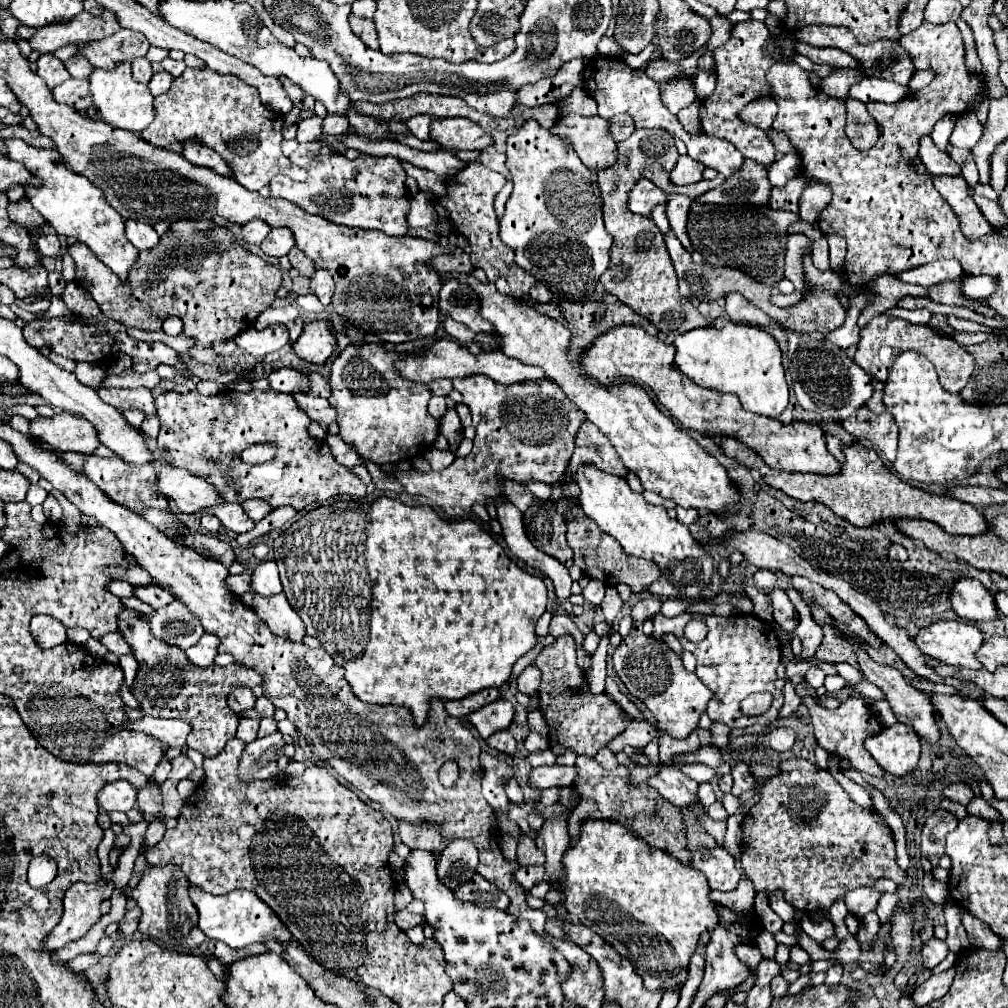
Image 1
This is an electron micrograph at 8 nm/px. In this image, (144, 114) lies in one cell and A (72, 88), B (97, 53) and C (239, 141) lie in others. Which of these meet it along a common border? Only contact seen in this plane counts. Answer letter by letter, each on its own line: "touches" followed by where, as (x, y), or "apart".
A: touches (90, 91)
B: touches (112, 69)
C: touches (153, 119)

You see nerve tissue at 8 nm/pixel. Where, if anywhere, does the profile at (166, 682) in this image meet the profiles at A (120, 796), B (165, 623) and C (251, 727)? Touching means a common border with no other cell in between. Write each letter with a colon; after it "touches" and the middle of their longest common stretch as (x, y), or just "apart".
A: apart
B: touches (162, 638)
C: touches (237, 727)

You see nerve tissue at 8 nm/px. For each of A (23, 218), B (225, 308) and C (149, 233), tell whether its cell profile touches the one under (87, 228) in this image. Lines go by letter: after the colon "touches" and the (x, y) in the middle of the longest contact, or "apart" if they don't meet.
A: touches (35, 210)
B: touches (102, 261)
C: touches (127, 238)

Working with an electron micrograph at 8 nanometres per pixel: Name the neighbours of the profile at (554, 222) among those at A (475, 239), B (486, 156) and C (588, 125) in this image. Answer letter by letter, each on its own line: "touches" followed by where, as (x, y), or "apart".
A: touches (514, 255)
B: touches (505, 164)
C: touches (573, 148)

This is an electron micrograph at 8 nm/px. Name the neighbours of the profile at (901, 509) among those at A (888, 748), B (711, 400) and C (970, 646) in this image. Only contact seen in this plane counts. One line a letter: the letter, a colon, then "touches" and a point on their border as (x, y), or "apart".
A: apart
B: touches (806, 472)
C: apart

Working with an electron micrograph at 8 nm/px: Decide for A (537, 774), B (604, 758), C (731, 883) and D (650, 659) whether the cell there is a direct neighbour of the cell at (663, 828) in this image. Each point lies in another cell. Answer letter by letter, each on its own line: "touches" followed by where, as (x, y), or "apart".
A: touches (575, 774)
B: touches (602, 766)
C: touches (686, 838)
D: touches (630, 781)

